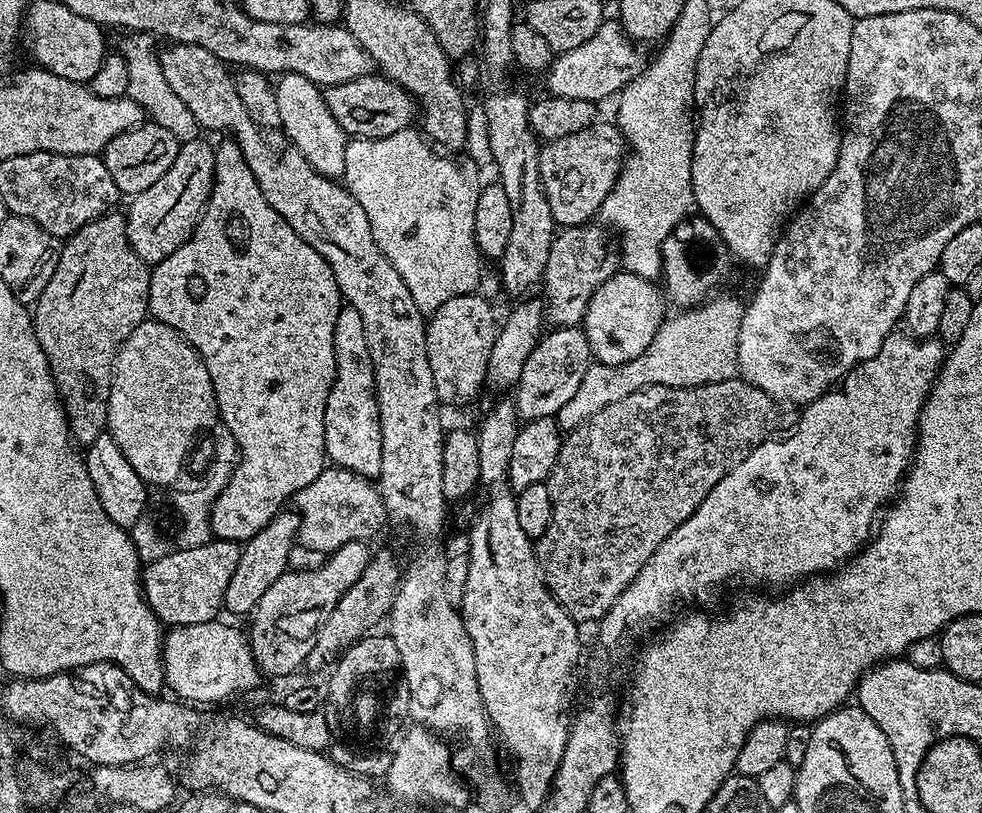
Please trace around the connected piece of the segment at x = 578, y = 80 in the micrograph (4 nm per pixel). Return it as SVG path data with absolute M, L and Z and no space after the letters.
M605 19L590 42L582 42L582 46L574 46L574 50L559 53L553 59L546 73L548 92L558 98L580 98L593 102L601 102L607 96L615 97L646 67L646 56L644 60L643 54L636 48L639 47L628 39L615 19Z

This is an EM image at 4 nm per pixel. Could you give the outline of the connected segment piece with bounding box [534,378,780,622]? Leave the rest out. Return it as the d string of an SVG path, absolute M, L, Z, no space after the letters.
M743 378L734 380L723 380L722 382L714 382L713 384L699 384L693 388L675 388L674 386L662 386L661 384L651 384L645 388L639 388L634 394L626 394L626 398L618 398L618 402L610 402L610 406L605 406L603 410L598 410L598 414L590 414L590 418L586 418L586 422L582 422L578 427L571 429L563 437L560 445L560 453L554 462L554 470L547 478L548 493L550 494L550 502L552 503L552 513L550 514L550 526L546 526L546 534L542 534L539 540L535 541L536 560L542 565L544 574L544 583L548 585L550 594L555 598L563 608L568 609L572 614L572 619L577 622L583 620L592 620L598 622L610 610L610 606L614 606L614 602L622 594L622 590L626 590L626 586L630 586L630 582L634 582L634 578L642 570L642 566L646 566L646 562L650 562L650 554L654 554L654 550L658 550L658 546L662 546L662 542L666 542L666 538L670 538L670 534L674 534L674 530L678 530L678 526L682 526L682 522L686 522L686 518L690 518L690 514L694 514L694 510L698 510L698 506L702 506L702 502L706 498L706 494L710 494L710 490L714 490L714 486L718 486L718 482L722 482L722 478L726 478L726 474L730 470L734 470L734 466L738 466L738 462L742 462L754 450L758 450L758 446L762 446L767 440L773 439L776 423L780 420L780 412L777 401L766 395L762 390L758 390L758 386L748 384Z

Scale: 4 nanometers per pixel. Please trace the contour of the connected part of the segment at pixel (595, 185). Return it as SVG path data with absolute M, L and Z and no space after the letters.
M594 122L578 134L549 140L540 149L540 177L550 202L550 214L561 229L578 228L589 223L606 202L610 190L620 177L626 159L626 141L615 123Z

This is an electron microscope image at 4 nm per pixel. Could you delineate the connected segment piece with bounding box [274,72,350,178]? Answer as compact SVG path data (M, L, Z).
M285 72L275 81L274 87L280 128L288 135L287 143L302 158L306 158L306 162L310 162L318 174L331 178L343 177L346 146L350 137L342 130L342 126L338 126L338 122L334 122L334 114L330 114L326 106L320 85L310 82L310 78L302 78L302 74Z

